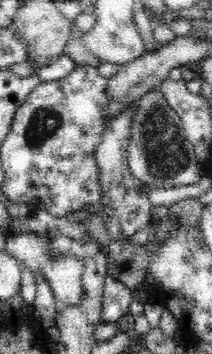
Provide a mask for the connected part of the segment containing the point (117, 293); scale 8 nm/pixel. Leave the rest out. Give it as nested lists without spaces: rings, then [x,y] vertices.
[[[109,274],[105,277],[102,295],[101,322],[117,322],[121,316],[129,313],[133,291]]]

